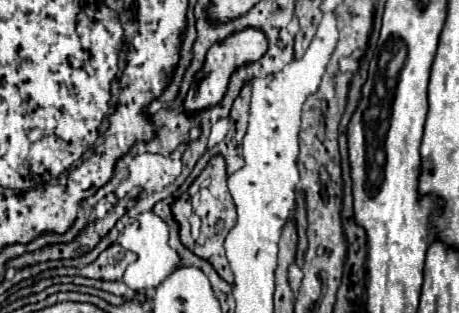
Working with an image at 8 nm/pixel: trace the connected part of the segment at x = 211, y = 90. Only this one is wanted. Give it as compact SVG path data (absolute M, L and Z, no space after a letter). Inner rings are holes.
M253 26L243 28L243 30L239 30L239 32L233 32L233 34L229 34L225 40L213 44L213 46L209 48L209 52L207 52L205 68L197 74L197 80L199 80L199 82L195 82L195 84L191 86L191 90L189 90L187 98L185 98L185 108L187 108L187 112L197 112L197 110L203 110L203 108L211 108L211 106L215 106L217 102L221 102L223 96L225 96L225 92L227 92L229 78L233 76L233 72L235 72L237 68L243 68L243 66L247 66L247 64L257 62L259 58L263 58L265 52L267 52L267 48L269 48L269 42L267 42L265 32L263 32L261 28L253 28Z

